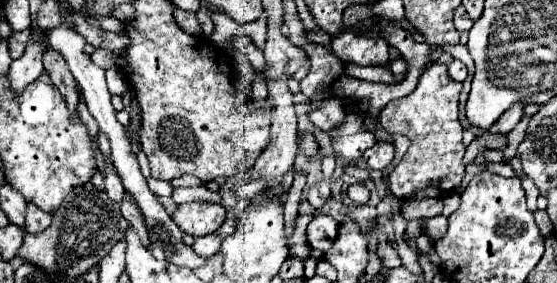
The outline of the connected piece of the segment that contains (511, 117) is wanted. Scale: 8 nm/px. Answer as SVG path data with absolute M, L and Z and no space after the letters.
M514 106L514 108L508 108L500 118L498 118L498 124L494 124L494 128L490 130L492 134L508 134L522 118L522 106Z

